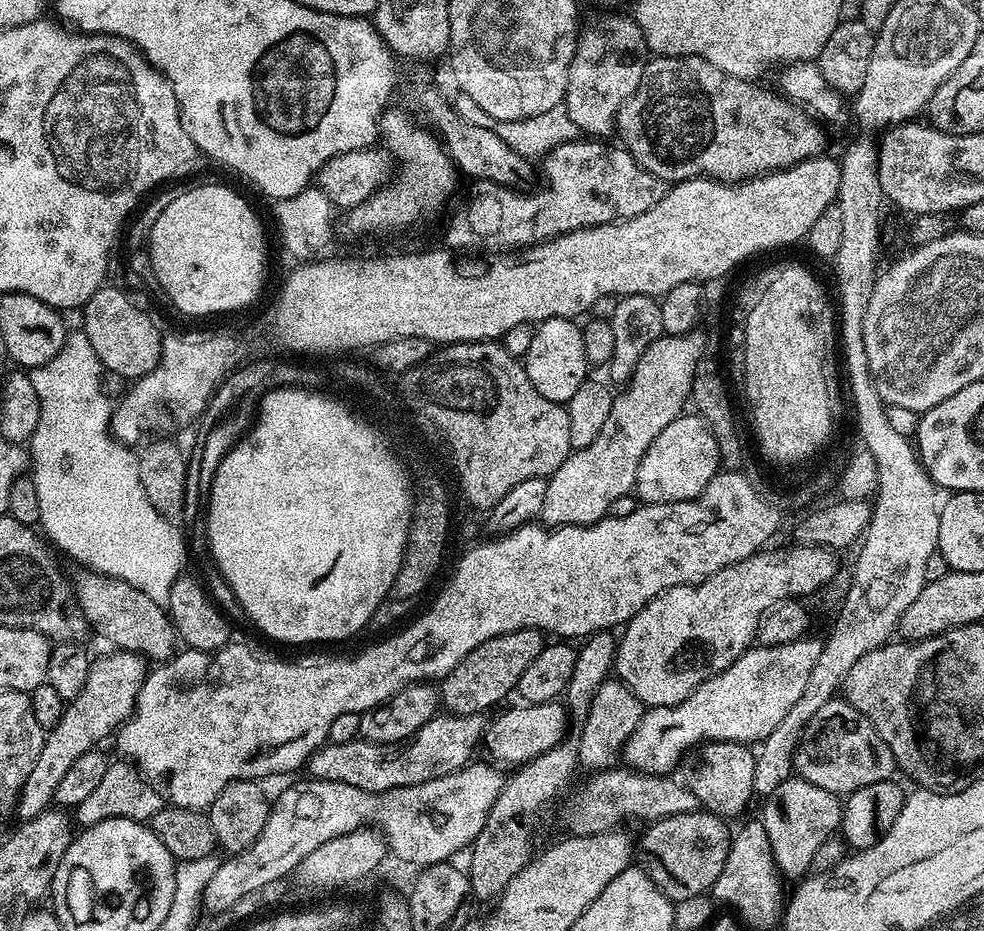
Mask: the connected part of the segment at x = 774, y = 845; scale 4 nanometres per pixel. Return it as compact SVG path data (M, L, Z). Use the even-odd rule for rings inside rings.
M789 778L774 790L774 794L767 796L763 804L766 838L781 877L803 878L809 875L818 846L841 827L841 797L830 790L822 790L822 786L814 786L814 782Z

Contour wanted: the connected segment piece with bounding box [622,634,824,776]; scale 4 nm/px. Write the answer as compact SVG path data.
M815 634L806 635L801 640L785 644L765 644L749 648L726 670L702 682L702 686L698 686L698 690L694 690L690 698L674 706L648 708L642 722L638 722L634 734L626 742L622 753L623 763L637 772L663 776L671 773L673 771L671 768L675 764L677 767L683 761L684 755L691 752L698 744L721 740L752 746L762 742L770 734L770 730L774 730L774 726L778 726L778 722L786 718L790 706L794 706L794 702L798 702L799 696L806 690L806 682L810 682L810 674L823 649L824 640L816 637Z

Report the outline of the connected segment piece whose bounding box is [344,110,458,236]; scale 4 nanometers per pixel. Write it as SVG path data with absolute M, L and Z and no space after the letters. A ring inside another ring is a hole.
M385 111L382 117L382 144L394 157L398 167L394 172L394 179L379 188L366 202L362 202L357 208L347 209L344 220L344 228L352 236L380 236L383 232L404 232L411 224L432 216L452 195L456 192L456 176L458 169L456 163L448 156L444 145L429 129L425 128L415 116L404 112Z

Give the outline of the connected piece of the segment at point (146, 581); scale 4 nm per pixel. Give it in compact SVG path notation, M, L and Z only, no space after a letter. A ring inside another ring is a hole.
M83 330L73 331L57 356L41 368L31 369L30 375L40 403L38 430L34 430L30 441L30 475L38 489L39 527L42 532L44 528L43 535L61 553L64 551L84 564L80 566L85 569L118 578L150 598L167 602L170 588L185 571L186 536L172 525L175 523L169 517L150 506L150 498L142 490L142 478L138 478L139 455L111 433L114 404L104 393L100 359L94 354L94 346L90 346L90 338Z

